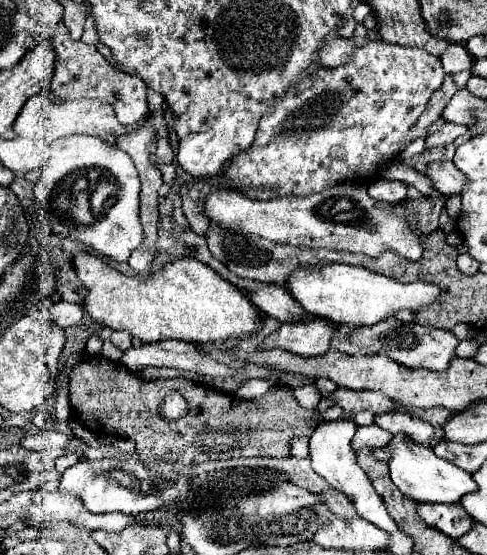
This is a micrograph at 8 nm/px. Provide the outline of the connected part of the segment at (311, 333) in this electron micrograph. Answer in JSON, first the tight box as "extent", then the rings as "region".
{"extent":[275,320,335,356],"region":[[[327,320],[283,324],[275,332],[275,348],[283,348],[299,356],[317,356],[329,350],[329,342],[333,334],[335,328],[331,328]]]}

